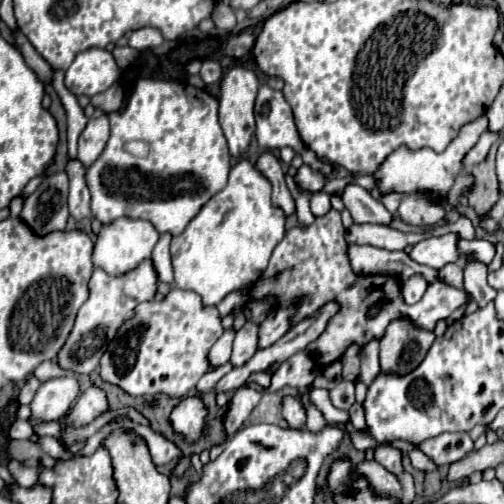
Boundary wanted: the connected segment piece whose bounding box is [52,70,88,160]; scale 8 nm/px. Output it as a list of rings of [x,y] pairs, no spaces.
[[[52,70],[52,84],[54,90],[58,92],[66,114],[68,114],[68,158],[74,160],[76,158],[76,144],[78,144],[78,136],[84,130],[88,118],[84,116],[84,110],[80,108],[76,96],[72,92],[68,92],[68,88],[64,86],[64,72],[62,70]]]

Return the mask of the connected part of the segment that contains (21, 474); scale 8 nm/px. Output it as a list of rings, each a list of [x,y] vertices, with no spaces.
[[[10,460],[7,468],[19,486],[30,487],[38,480],[37,467],[26,467],[16,460]]]

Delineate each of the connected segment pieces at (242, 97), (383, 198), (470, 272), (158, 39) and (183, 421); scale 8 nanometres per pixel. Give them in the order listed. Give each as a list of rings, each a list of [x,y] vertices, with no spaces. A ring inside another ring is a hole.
[[[242,66],[230,68],[222,78],[222,92],[220,92],[220,126],[224,130],[224,136],[230,146],[232,158],[246,156],[246,150],[250,146],[252,134],[254,134],[254,100],[258,92],[258,80],[252,70],[246,70]]]
[[[374,188],[374,190],[370,190],[369,193],[373,198],[380,200],[385,208],[391,213],[395,213],[397,211],[398,206],[400,205],[400,202],[404,197],[404,195],[395,192],[383,195],[378,192],[377,188]]]
[[[480,262],[464,264],[464,290],[468,290],[468,294],[476,300],[480,308],[496,298],[496,290],[488,286],[486,274],[486,266]]]
[[[140,28],[130,34],[128,46],[134,50],[148,50],[148,48],[160,46],[162,42],[164,42],[164,38],[156,28]]]
[[[188,396],[184,398],[172,412],[170,420],[176,432],[184,434],[186,440],[194,442],[200,436],[202,420],[206,416],[206,406],[200,396]]]

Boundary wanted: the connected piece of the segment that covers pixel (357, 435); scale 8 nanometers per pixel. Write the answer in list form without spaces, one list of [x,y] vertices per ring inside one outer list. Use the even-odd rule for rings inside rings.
[[[351,421],[348,422],[345,428],[348,430],[352,444],[356,449],[365,451],[368,448],[376,449],[379,446],[379,444],[372,437],[356,430]]]

